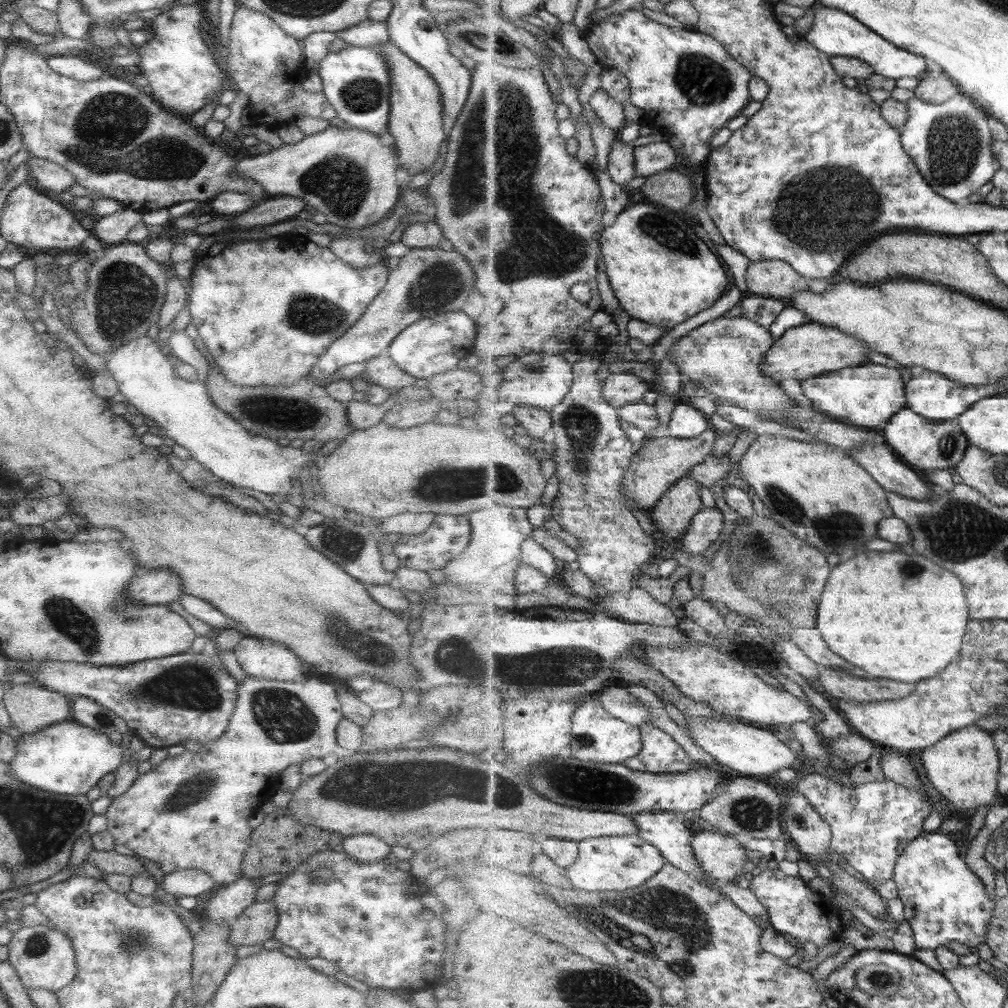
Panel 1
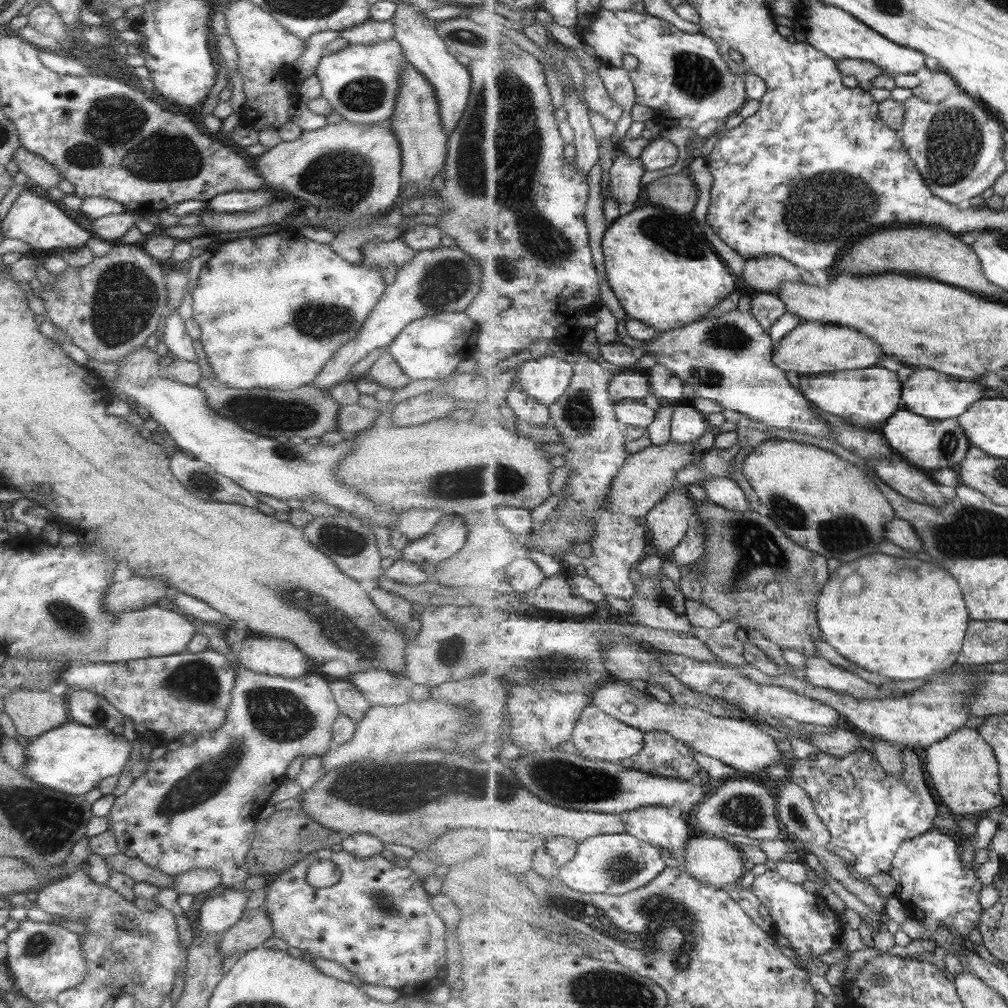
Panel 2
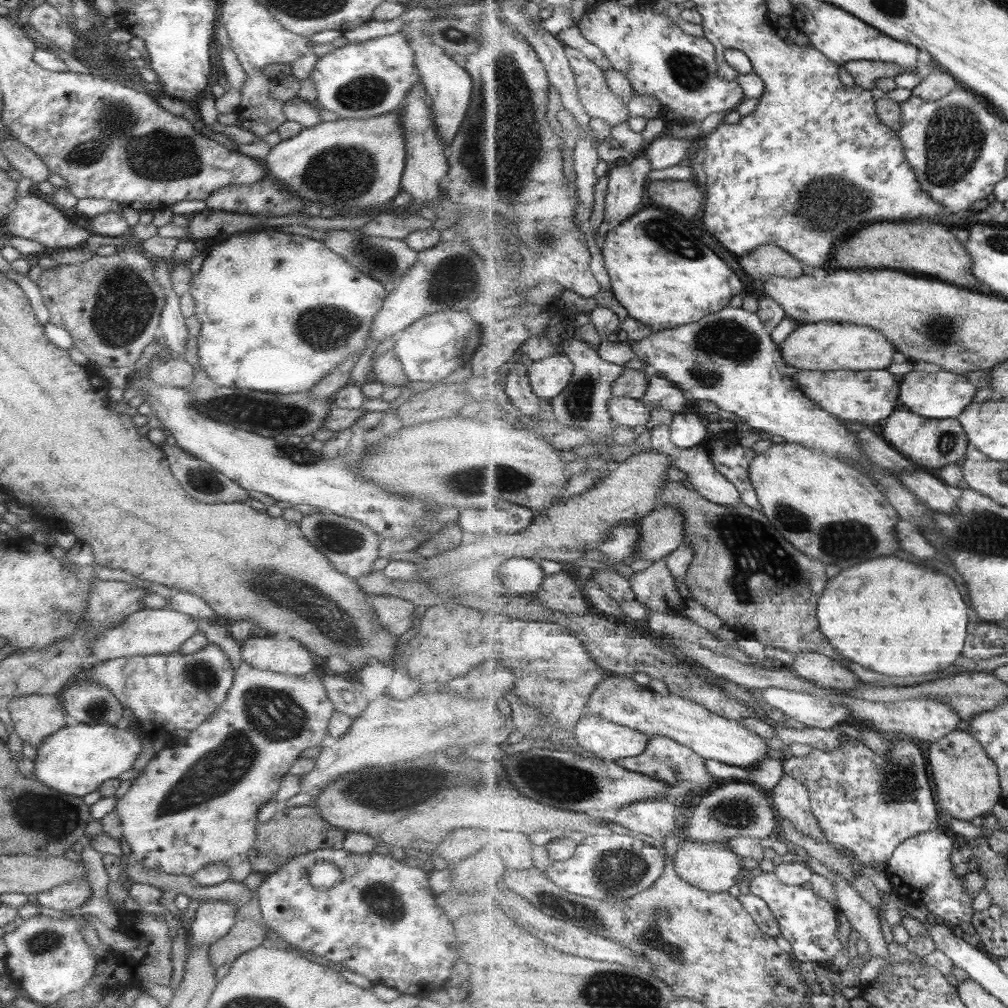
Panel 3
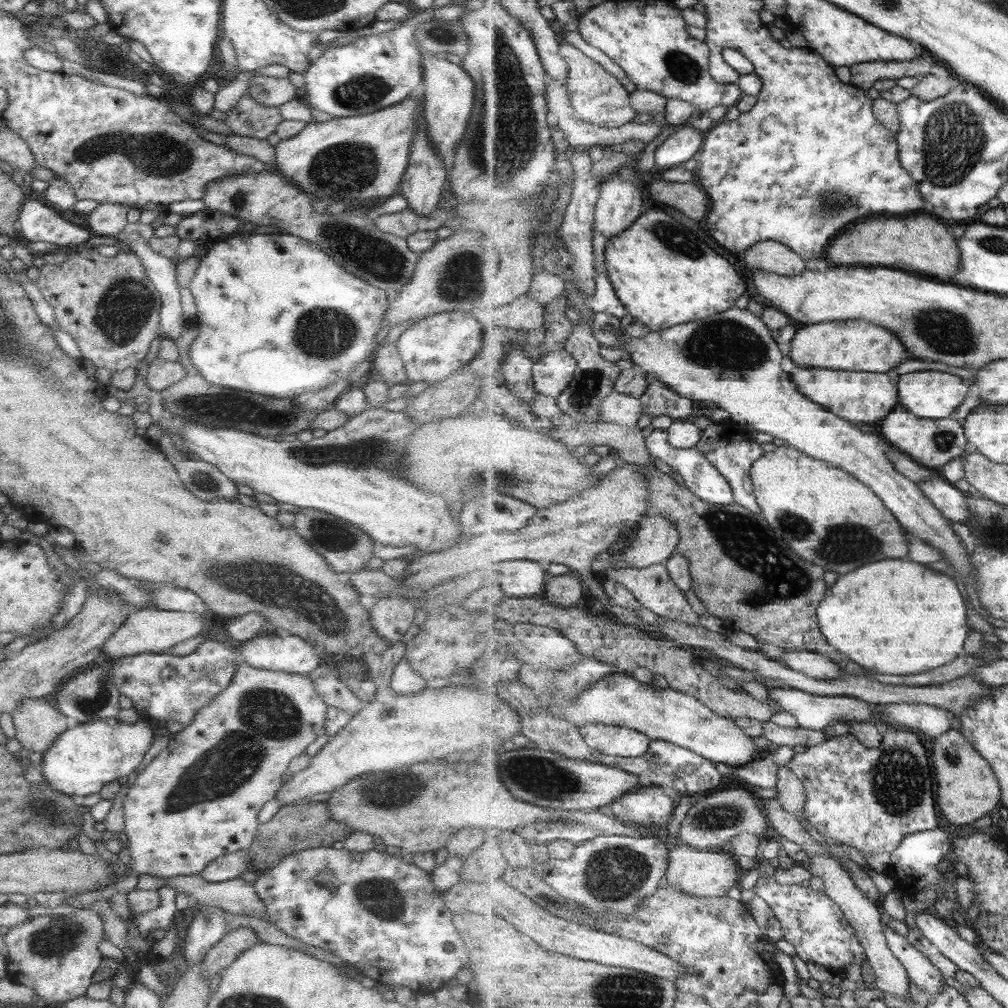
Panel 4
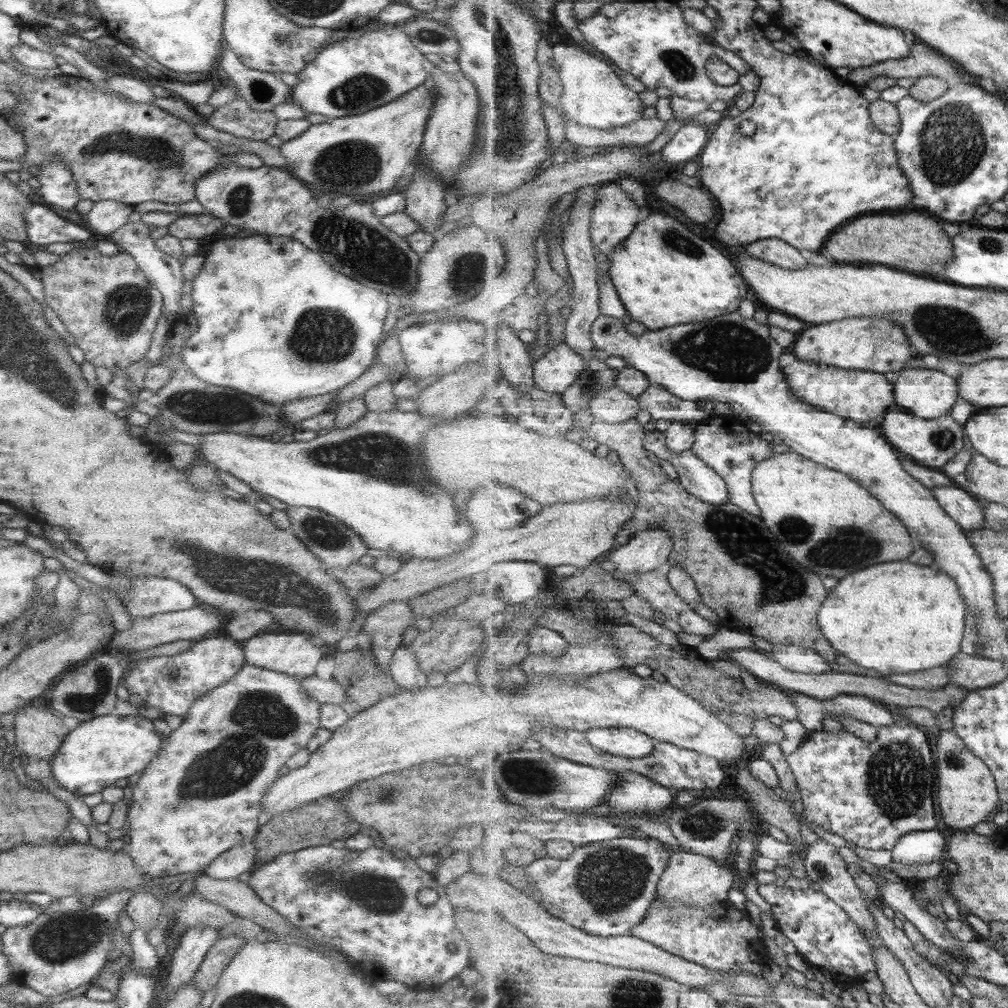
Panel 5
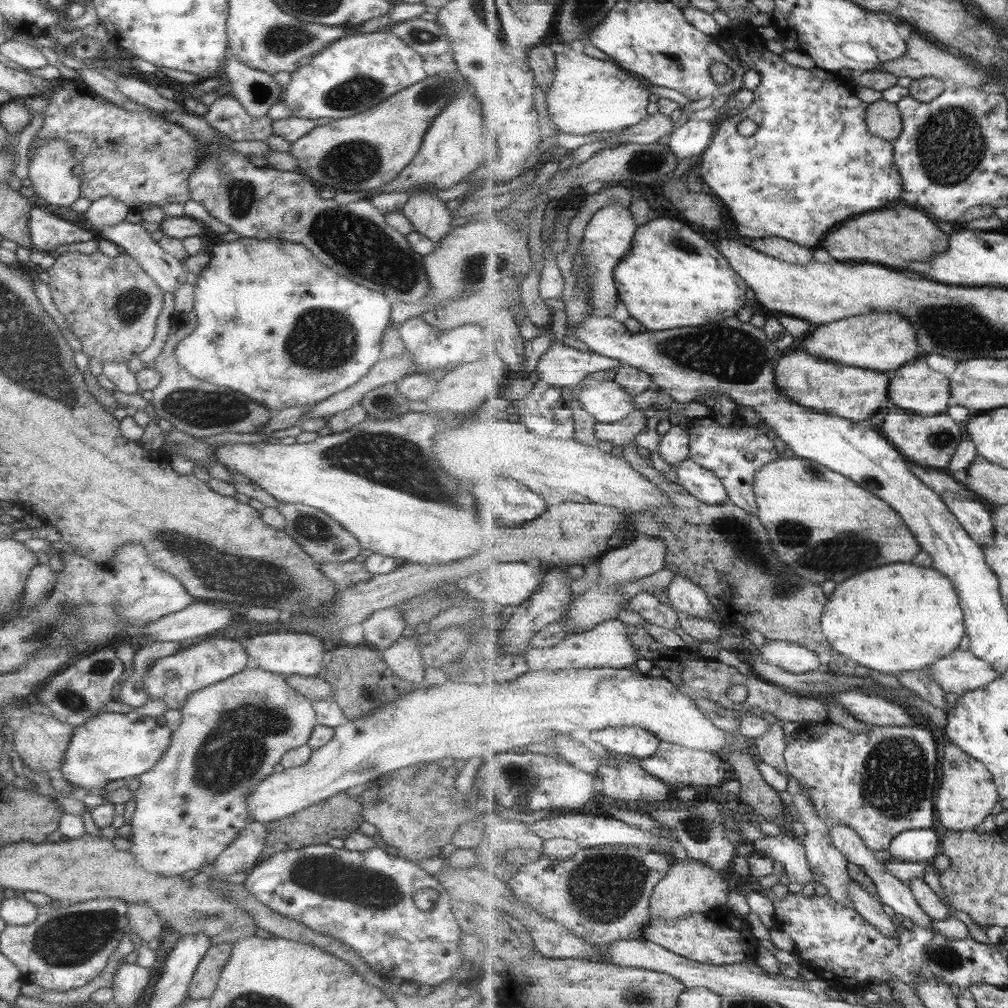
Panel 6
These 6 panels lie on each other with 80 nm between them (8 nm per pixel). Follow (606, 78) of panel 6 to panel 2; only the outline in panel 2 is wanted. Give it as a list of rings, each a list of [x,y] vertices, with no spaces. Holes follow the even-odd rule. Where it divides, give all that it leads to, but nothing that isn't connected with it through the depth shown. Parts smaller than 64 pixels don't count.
[[[583,69],[584,80],[584,100],[591,110],[598,112],[604,118],[611,120],[611,122],[619,122],[623,116],[623,108],[613,101],[609,96],[603,80],[597,75],[597,71],[593,73],[586,73]]]

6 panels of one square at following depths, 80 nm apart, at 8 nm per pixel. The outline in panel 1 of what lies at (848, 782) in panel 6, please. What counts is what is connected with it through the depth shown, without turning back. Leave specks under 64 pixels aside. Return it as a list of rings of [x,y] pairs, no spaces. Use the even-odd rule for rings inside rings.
[[[814,772],[799,775],[795,788],[810,800],[815,810],[831,825],[831,851],[841,855],[876,889],[885,880],[894,878],[899,856],[912,840],[926,832],[923,822],[933,808],[933,802],[924,791],[911,791],[887,778],[867,785],[849,786],[833,783]]]

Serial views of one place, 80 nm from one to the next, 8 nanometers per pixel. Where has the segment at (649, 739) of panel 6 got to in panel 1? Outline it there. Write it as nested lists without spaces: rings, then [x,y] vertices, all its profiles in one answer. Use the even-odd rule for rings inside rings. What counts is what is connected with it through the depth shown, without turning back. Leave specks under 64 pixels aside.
[[[589,700],[573,714],[571,756],[583,761],[603,764],[623,764],[635,758],[643,748],[640,727],[614,718],[599,700]]]

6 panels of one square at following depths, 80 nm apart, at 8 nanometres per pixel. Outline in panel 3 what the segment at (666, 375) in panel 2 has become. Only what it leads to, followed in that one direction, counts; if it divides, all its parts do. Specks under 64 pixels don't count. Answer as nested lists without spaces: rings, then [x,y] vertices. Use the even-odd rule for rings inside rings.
[[[657,372],[649,379],[649,382],[648,391],[643,400],[649,408],[658,406],[673,414],[687,410],[689,404],[687,404],[685,392],[676,385],[676,382]]]

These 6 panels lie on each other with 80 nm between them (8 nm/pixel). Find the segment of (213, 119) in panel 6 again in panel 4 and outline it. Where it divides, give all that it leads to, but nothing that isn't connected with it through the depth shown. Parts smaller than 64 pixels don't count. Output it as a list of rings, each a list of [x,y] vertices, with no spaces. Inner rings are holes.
[[[243,94],[230,110],[223,122],[229,127],[231,134],[256,139],[265,139],[282,121],[278,107],[257,104],[251,95]]]

